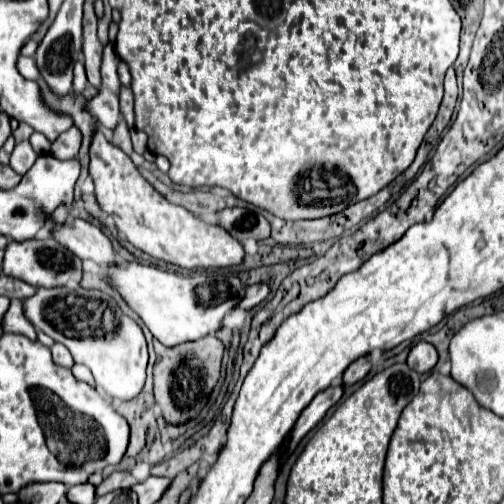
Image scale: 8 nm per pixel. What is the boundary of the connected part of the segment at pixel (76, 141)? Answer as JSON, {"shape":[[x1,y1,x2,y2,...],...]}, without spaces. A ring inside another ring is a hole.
{"shape":[[72,126,64,134,60,134,56,138,56,142,52,142,50,154,56,156,56,158,60,158,60,160,76,158,78,156,78,150,80,150,80,144,82,144,82,132,76,126]]}

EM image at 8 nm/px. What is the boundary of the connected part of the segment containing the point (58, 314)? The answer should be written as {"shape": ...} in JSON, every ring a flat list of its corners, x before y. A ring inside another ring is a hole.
{"shape":[[38,288,34,296,22,302,24,316,36,330,42,330,56,342,64,344,76,364,90,368,96,386,106,390,114,400,132,400,144,386,148,364,148,347,140,326,124,316,120,308,112,310,108,296,96,296,90,290]]}

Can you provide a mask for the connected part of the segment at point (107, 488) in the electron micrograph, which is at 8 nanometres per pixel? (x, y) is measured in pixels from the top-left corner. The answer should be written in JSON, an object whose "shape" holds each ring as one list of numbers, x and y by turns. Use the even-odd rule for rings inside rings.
{"shape":[[122,470,122,472,112,472,112,474,110,474,108,478,104,478,102,484,98,486,98,496,108,494,108,492,118,490,118,488,130,488,130,486,134,486,134,484,136,484,136,478,134,478,130,472,126,472,126,470]]}

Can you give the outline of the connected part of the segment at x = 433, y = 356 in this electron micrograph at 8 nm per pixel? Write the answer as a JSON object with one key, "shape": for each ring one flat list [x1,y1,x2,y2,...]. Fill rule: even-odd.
{"shape":[[418,342,408,354,408,366,418,374,430,372,436,366,436,362,438,362,438,352,428,342]]}

